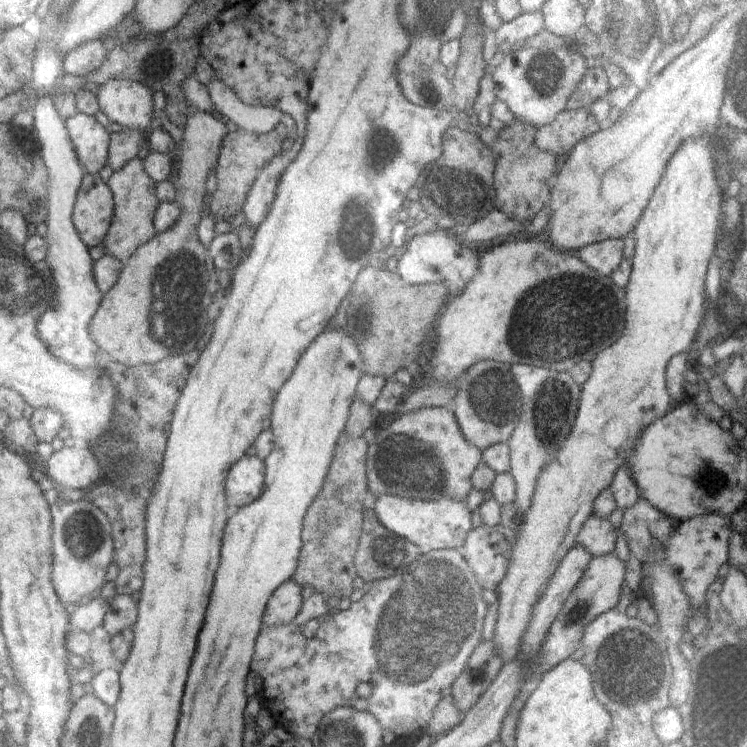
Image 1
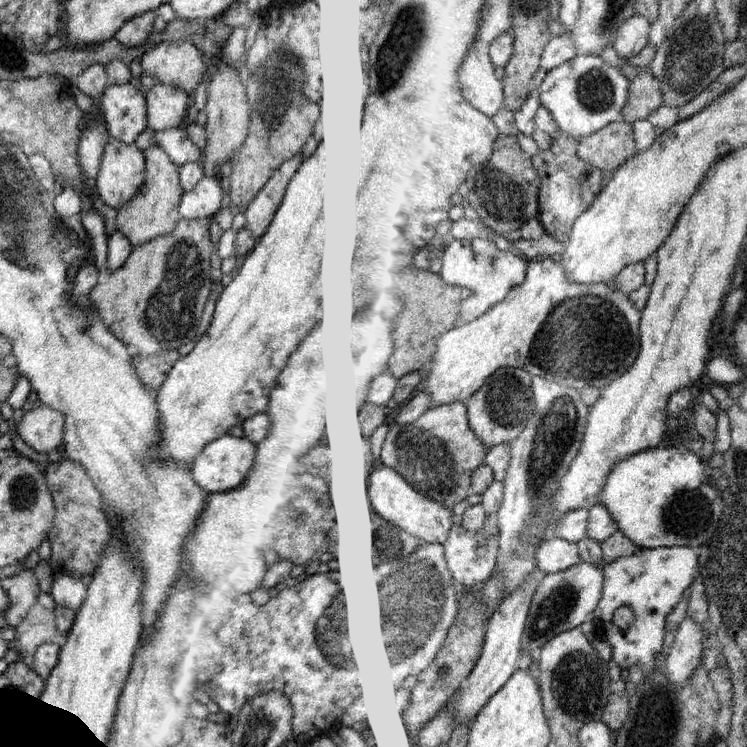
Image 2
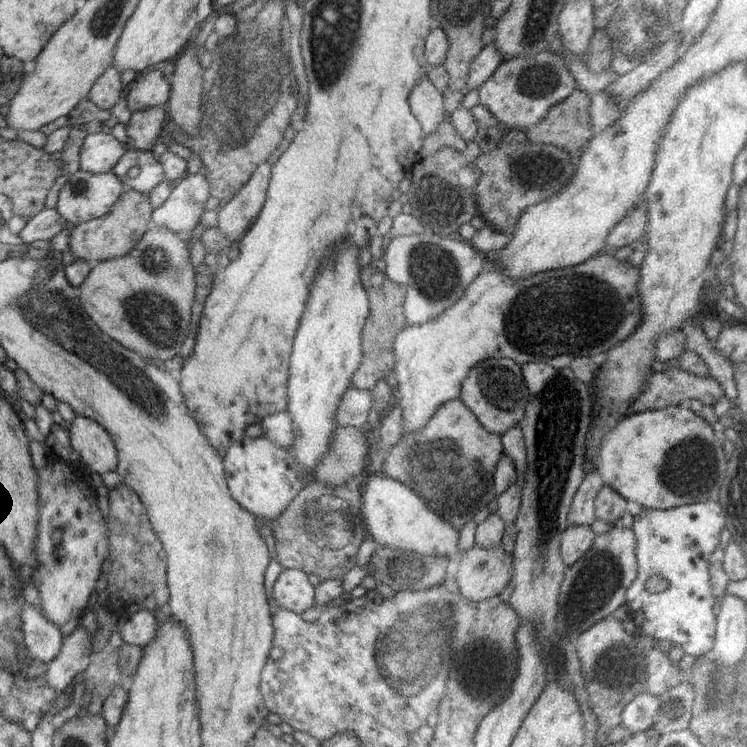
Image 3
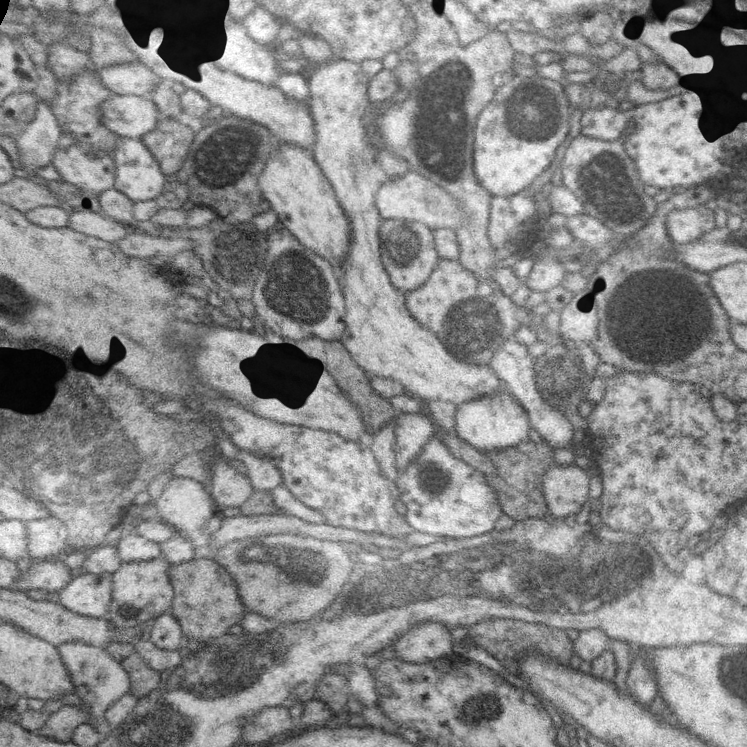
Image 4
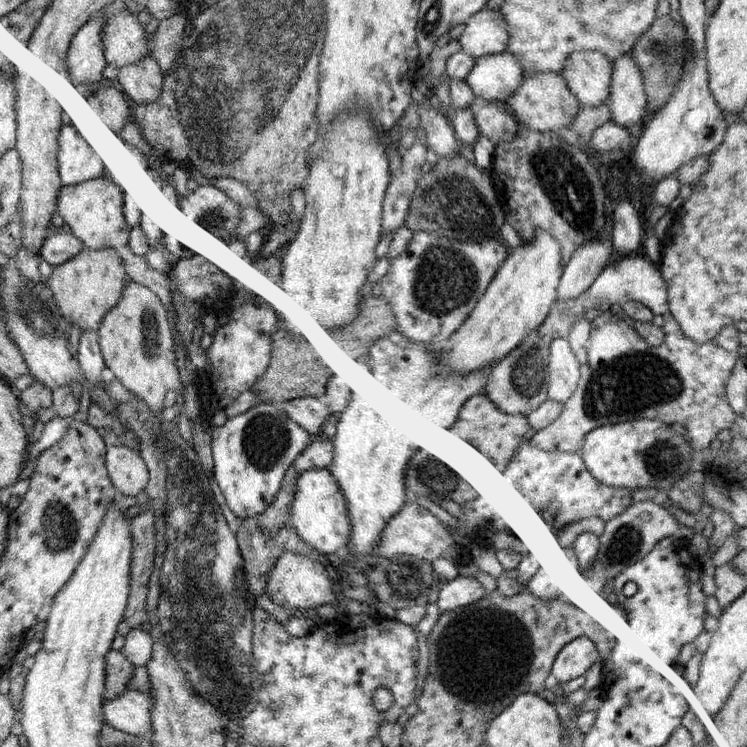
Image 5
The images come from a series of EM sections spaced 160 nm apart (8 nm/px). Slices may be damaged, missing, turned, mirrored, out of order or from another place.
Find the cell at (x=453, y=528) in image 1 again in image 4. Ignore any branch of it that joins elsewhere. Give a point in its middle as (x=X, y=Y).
(x=493, y=423)

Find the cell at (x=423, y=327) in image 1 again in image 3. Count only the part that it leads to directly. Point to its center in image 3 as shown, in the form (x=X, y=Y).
(x=387, y=316)

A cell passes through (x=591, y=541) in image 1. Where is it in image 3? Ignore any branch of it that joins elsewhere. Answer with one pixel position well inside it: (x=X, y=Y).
(x=576, y=541)

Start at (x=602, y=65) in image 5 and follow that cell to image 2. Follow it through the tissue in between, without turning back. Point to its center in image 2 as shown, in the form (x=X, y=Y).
(x=632, y=38)

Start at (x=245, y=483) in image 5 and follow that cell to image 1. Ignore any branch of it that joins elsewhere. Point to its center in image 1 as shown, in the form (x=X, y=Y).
(x=245, y=481)

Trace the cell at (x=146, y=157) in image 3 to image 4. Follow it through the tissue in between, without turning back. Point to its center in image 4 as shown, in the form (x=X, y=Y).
(x=131, y=547)

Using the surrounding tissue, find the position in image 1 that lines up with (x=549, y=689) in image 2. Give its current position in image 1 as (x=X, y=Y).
(x=594, y=677)

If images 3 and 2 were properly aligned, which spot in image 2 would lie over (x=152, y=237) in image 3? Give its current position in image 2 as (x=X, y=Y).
(x=176, y=235)

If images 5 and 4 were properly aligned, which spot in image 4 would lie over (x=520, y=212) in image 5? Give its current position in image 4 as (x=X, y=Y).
(x=256, y=199)

